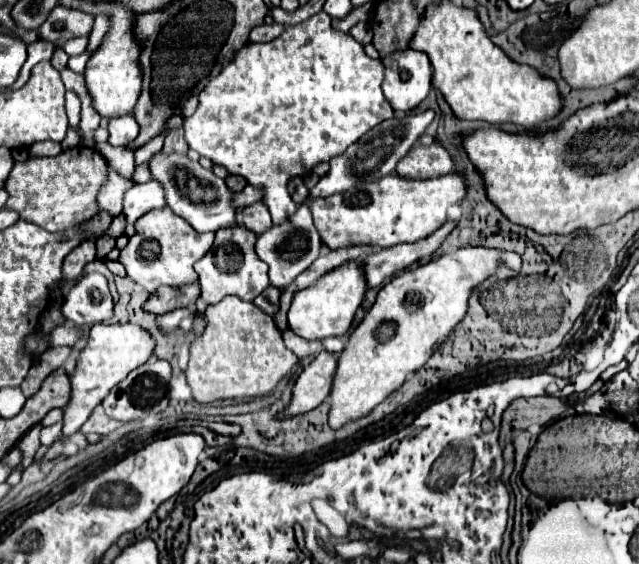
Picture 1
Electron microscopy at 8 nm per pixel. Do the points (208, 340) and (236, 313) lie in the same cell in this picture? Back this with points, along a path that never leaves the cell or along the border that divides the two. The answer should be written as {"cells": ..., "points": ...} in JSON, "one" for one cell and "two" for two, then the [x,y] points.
{"cells":"one","points":[[222,326]]}

